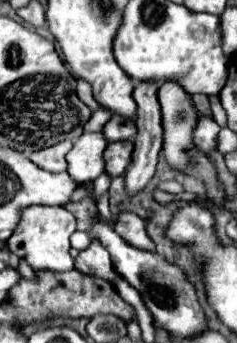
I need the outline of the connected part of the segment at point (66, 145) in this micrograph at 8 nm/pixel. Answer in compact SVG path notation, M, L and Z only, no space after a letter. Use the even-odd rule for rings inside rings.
M62 142L62 144L56 144L52 148L44 148L44 150L38 150L38 152L32 152L30 154L30 160L44 168L44 170L50 170L50 172L64 172L66 170L66 154L68 150L72 148L72 142Z

